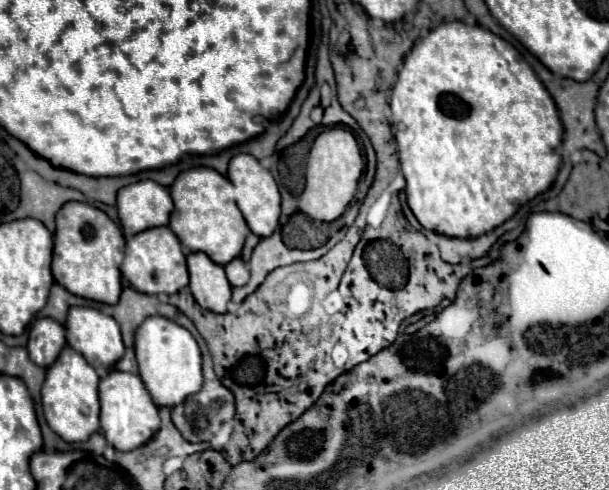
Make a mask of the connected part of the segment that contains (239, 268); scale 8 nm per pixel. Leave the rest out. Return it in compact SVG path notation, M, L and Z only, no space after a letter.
M236 257L236 259L232 259L228 265L224 265L224 271L226 271L226 277L228 277L230 285L240 287L240 285L246 285L246 283L248 283L250 273L248 273L246 263L244 263L240 257Z

